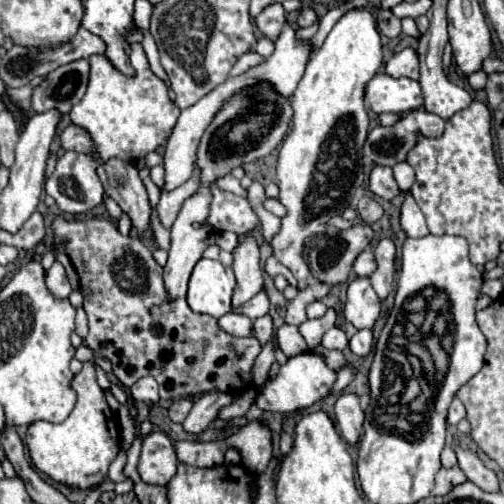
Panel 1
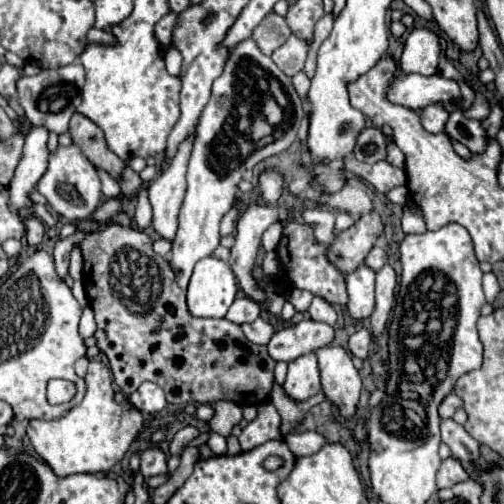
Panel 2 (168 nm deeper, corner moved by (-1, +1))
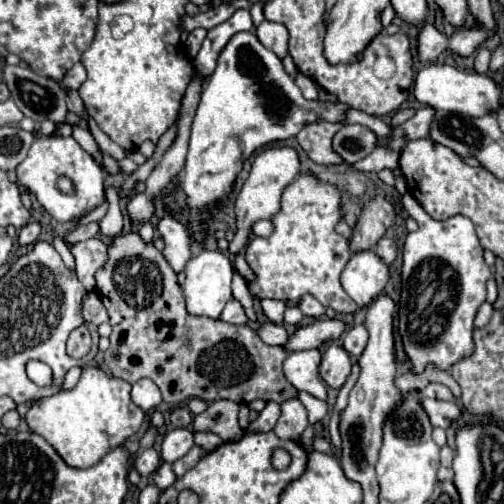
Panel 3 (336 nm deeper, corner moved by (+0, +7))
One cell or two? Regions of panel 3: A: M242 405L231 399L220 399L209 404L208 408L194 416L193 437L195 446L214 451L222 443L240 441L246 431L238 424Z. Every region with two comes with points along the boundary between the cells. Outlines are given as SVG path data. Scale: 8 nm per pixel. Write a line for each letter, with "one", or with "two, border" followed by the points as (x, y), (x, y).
A: two, border (194, 432), (197, 430), (214, 432), (224, 442)

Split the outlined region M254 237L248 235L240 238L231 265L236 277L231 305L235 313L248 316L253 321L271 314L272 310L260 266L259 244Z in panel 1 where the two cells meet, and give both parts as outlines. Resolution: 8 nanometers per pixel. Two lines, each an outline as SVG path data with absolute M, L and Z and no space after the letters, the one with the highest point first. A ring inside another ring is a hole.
M253 235L241 237L240 244L233 253L231 267L236 277L236 286L231 305L234 310L244 305L265 287L260 266L259 244L254 237Z
M263 287L256 296L253 296L252 299L234 311L237 314L248 316L250 320L254 321L256 318L261 318L265 314L271 314L272 307L268 297L267 288Z

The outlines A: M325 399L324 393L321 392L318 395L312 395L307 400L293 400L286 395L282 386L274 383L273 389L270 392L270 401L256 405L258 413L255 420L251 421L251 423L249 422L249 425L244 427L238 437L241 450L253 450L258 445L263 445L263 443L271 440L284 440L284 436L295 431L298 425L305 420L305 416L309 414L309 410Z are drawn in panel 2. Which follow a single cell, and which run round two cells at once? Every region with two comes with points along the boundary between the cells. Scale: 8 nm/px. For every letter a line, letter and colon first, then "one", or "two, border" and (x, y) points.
A: two, border (270, 401), (279, 415), (279, 432), (283, 436)

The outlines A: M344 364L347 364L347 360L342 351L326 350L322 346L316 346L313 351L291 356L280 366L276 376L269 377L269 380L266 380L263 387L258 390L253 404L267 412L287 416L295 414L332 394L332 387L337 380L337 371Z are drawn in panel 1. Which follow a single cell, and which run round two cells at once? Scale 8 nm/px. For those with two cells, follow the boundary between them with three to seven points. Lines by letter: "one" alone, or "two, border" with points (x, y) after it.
A: two, border (313, 351), (324, 361), (336, 371)

